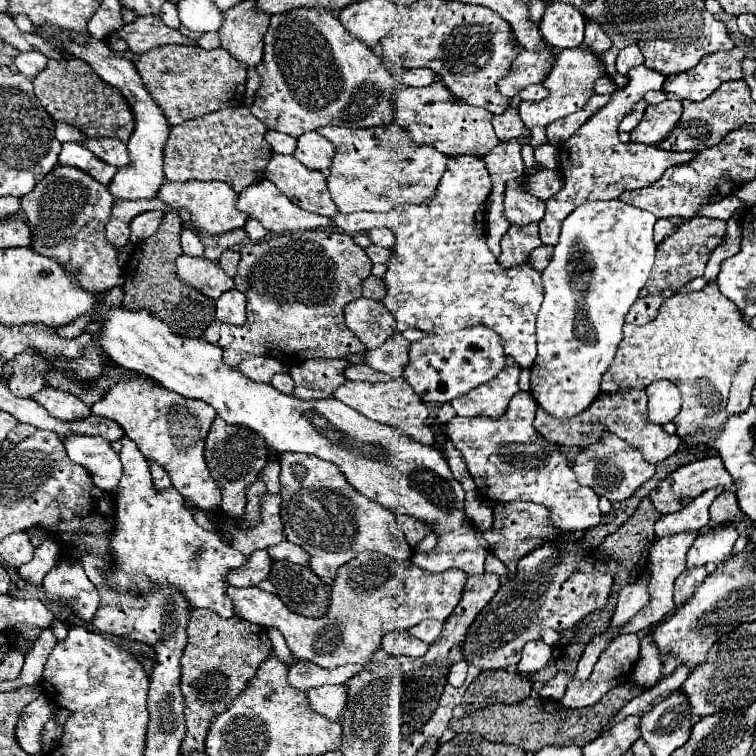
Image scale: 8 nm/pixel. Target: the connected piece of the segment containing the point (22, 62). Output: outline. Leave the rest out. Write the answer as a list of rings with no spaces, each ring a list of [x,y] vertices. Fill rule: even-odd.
[[[21,52],[15,58],[15,66],[19,68],[21,74],[35,78],[47,66],[47,58],[41,52]]]

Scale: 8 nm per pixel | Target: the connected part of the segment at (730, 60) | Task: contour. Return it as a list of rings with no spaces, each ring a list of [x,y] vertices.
[[[743,48],[707,54],[695,68],[669,76],[663,92],[675,94],[681,100],[703,100],[713,94],[721,82],[741,78],[741,58],[745,58]]]

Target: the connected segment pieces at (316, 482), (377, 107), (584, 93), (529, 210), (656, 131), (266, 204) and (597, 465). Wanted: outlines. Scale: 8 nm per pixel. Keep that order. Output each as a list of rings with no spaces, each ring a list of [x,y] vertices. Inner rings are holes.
[[[281,452],[279,466],[285,536],[309,554],[309,568],[319,578],[333,580],[339,566],[365,550],[375,550],[395,560],[411,558],[411,548],[397,526],[395,514],[351,488],[335,464],[317,456]]]
[[[297,8],[285,14],[273,14],[269,28],[263,36],[263,60],[257,64],[257,72],[263,80],[261,88],[255,94],[251,114],[261,120],[267,130],[285,132],[293,138],[319,126],[345,126],[345,128],[371,128],[379,124],[389,124],[395,118],[393,112],[393,90],[397,80],[385,68],[381,58],[365,46],[359,38],[353,38],[339,16],[331,10],[321,8]]]
[[[571,48],[571,50],[561,50],[559,58],[549,72],[549,76],[543,80],[543,86],[549,90],[549,98],[541,102],[523,102],[519,106],[519,116],[525,122],[529,136],[521,136],[521,144],[531,144],[531,146],[541,146],[548,142],[545,128],[547,124],[555,122],[557,118],[565,118],[585,106],[585,102],[593,96],[593,82],[597,78],[605,76],[605,66],[603,62],[593,54],[585,52],[581,48]]]
[[[525,176],[513,182],[507,182],[505,216],[509,224],[525,226],[531,222],[539,222],[543,214],[545,214],[545,202],[539,198],[533,198],[533,194],[525,190]]]
[[[665,100],[657,106],[647,106],[643,120],[631,132],[633,142],[655,146],[665,138],[681,118],[681,100]]]
[[[261,180],[253,186],[247,186],[245,192],[239,194],[237,200],[237,208],[245,214],[249,214],[249,218],[259,220],[269,232],[285,232],[285,230],[317,230],[317,228],[329,228],[333,226],[329,218],[307,212],[303,208],[299,208],[297,204],[293,204],[285,194],[281,194],[281,190],[277,190],[277,186],[273,186],[273,182],[269,180]]]
[[[607,436],[601,442],[587,446],[577,456],[577,462],[573,466],[579,484],[593,488],[599,496],[605,496],[609,502],[621,502],[633,496],[633,492],[655,474],[655,468],[655,464],[645,462],[643,454],[635,446],[629,446],[617,436]]]

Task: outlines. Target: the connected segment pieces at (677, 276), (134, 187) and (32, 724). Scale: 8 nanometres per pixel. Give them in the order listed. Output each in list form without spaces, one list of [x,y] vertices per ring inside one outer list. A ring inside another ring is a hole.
[[[691,218],[675,234],[671,234],[667,240],[663,240],[657,246],[657,260],[651,270],[651,276],[641,290],[641,296],[649,294],[659,294],[663,290],[679,290],[687,282],[703,276],[705,266],[709,262],[711,252],[723,244],[727,234],[727,222],[725,220],[713,220],[713,218]]]
[[[45,24],[45,26],[33,26],[31,30],[33,34],[37,36],[49,36],[49,38],[55,38],[59,40],[67,52],[71,52],[71,56],[75,58],[81,58],[83,62],[89,62],[89,66],[95,70],[95,74],[99,74],[101,80],[105,80],[109,86],[117,86],[117,90],[123,94],[123,98],[127,98],[127,104],[131,106],[131,112],[135,116],[135,130],[129,138],[129,154],[131,154],[131,162],[121,168],[113,182],[109,184],[109,192],[111,196],[115,198],[123,198],[123,200],[147,200],[147,198],[155,198],[157,190],[161,188],[161,184],[165,182],[165,176],[163,176],[163,146],[169,138],[169,122],[165,120],[163,116],[163,110],[157,106],[157,102],[153,102],[153,96],[149,94],[149,90],[145,88],[135,64],[127,58],[119,58],[115,56],[107,44],[103,40],[97,40],[93,36],[83,36],[83,34],[73,34],[73,32],[67,32],[67,30],[61,30],[53,24]]]
[[[39,696],[37,700],[33,700],[31,704],[27,704],[21,710],[21,716],[19,716],[19,722],[17,722],[17,728],[15,728],[15,738],[17,738],[17,744],[27,754],[41,752],[39,734],[43,730],[43,724],[49,720],[49,716],[55,708],[57,706],[49,698]]]

